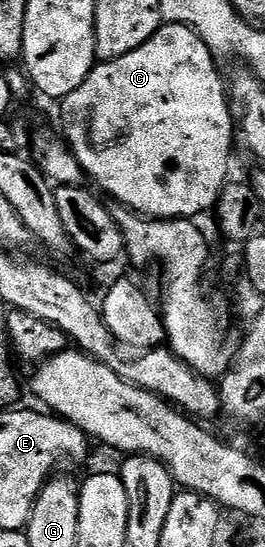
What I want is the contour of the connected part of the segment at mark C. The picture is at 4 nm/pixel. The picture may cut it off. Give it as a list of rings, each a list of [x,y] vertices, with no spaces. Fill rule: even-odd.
[[[164,23],[157,30],[157,34],[153,34],[153,38],[145,42],[145,46],[116,60],[96,63],[85,78],[85,82],[81,82],[81,86],[77,86],[73,94],[63,97],[61,107],[63,107],[64,129],[62,128],[62,131],[65,133],[67,143],[71,145],[71,152],[83,167],[84,173],[88,177],[92,176],[112,196],[110,198],[112,201],[132,208],[134,212],[140,212],[142,216],[150,216],[157,220],[199,218],[202,212],[207,212],[210,208],[212,211],[218,205],[219,197],[222,196],[223,189],[229,183],[227,175],[231,172],[231,147],[235,144],[235,136],[237,140],[237,124],[235,120],[231,121],[231,108],[227,105],[229,92],[225,84],[223,88],[223,80],[219,77],[219,68],[215,63],[217,63],[215,53],[209,50],[209,46],[205,46],[203,39],[193,29],[184,24]]]

